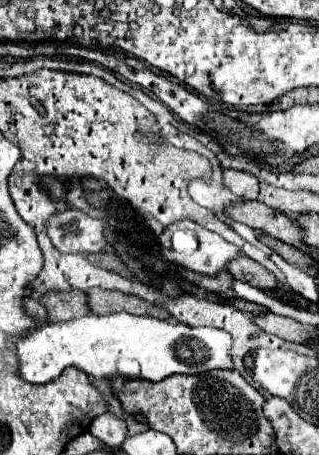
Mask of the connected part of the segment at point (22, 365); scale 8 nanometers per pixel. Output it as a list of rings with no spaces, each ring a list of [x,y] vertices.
[[[125,312],[97,316],[87,314],[77,320],[43,324],[25,338],[17,338],[19,374],[31,384],[55,380],[67,366],[75,366],[95,378],[127,376],[159,382],[173,374],[203,374],[209,370],[235,370],[231,360],[233,338],[213,326],[185,326],[149,316]]]

